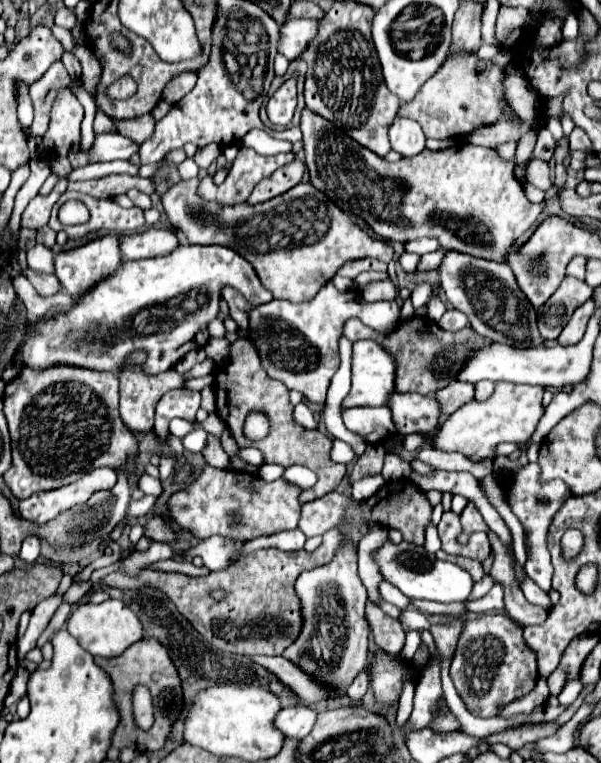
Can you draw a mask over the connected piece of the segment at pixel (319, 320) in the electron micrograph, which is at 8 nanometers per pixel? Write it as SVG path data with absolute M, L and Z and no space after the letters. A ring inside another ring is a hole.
M326 283L318 295L306 303L290 303L286 299L272 299L266 305L254 307L250 313L250 335L260 351L262 365L272 379L286 383L288 389L304 393L312 403L326 403L326 391L332 375L338 369L338 339L348 319L358 317L368 327L388 333L400 319L396 301L368 303L360 291L340 293L332 283Z

